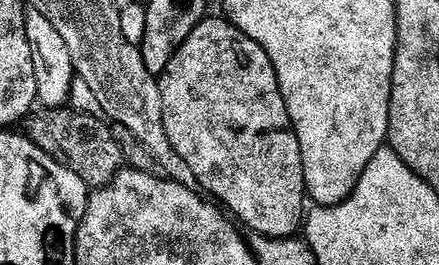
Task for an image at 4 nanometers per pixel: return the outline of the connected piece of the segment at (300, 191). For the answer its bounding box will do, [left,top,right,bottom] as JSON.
[159,16,306,238]

